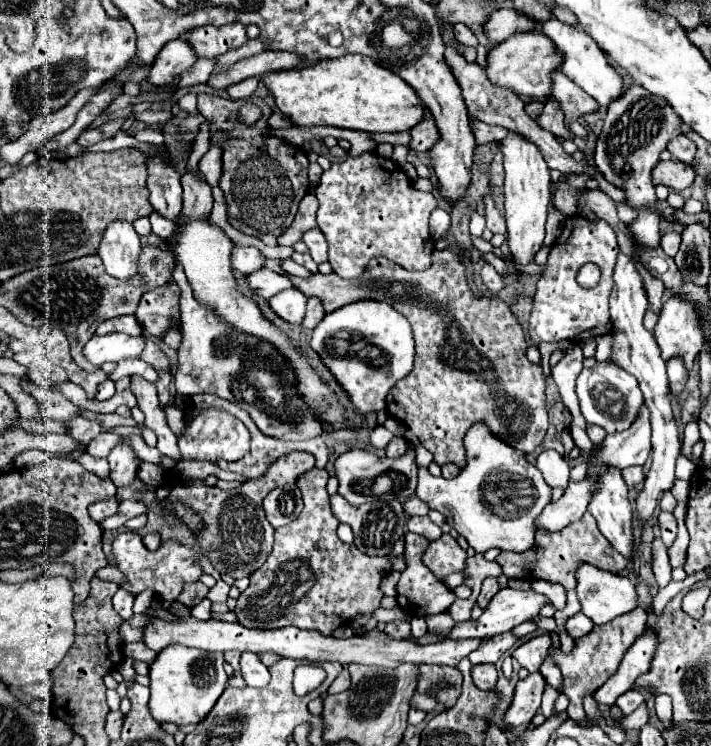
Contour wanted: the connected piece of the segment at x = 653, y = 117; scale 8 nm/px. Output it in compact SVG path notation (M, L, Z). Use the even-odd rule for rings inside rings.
M631 86L619 100L609 104L603 130L595 144L595 166L607 180L625 190L631 208L639 212L639 218L629 228L635 236L635 242L643 248L655 248L661 242L661 216L651 210L645 210L647 204L657 200L655 186L651 184L651 168L655 168L655 164L659 162L659 154L667 148L669 140L679 134L681 118L677 114L671 114L669 102L647 92L643 86Z

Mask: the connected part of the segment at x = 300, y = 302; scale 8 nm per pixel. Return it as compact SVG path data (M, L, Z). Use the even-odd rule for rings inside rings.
M287 288L269 300L271 310L289 324L301 324L305 316L305 304L307 296L303 296L303 292L297 288Z

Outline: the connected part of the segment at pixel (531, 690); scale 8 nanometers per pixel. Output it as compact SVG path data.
M539 672L529 674L525 680L519 680L513 692L513 702L503 716L501 730L529 724L541 706L543 688L545 688L545 678Z

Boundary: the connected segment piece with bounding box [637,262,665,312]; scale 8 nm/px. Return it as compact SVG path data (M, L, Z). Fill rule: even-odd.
M637 262L637 268L643 276L643 284L645 284L645 290L647 290L647 298L649 298L649 306L653 312L659 312L661 310L661 304L663 304L663 284L659 284L659 280L651 278L651 274Z

